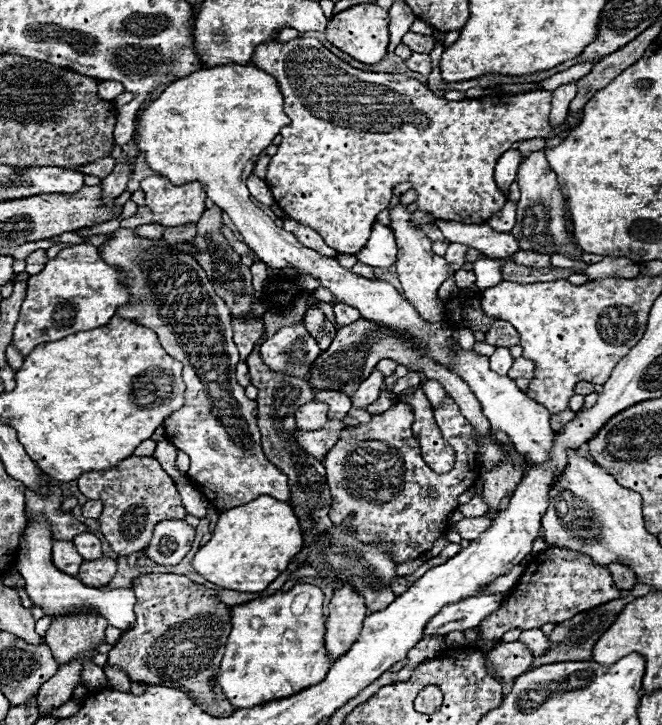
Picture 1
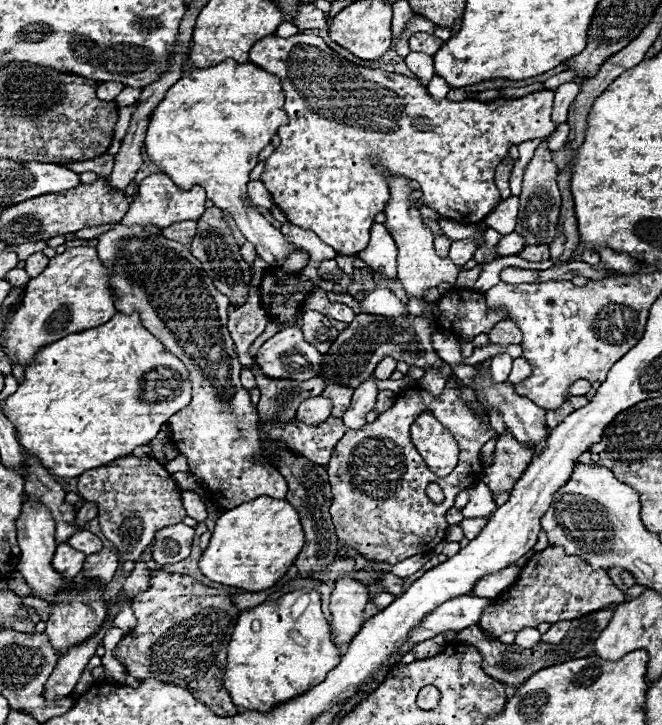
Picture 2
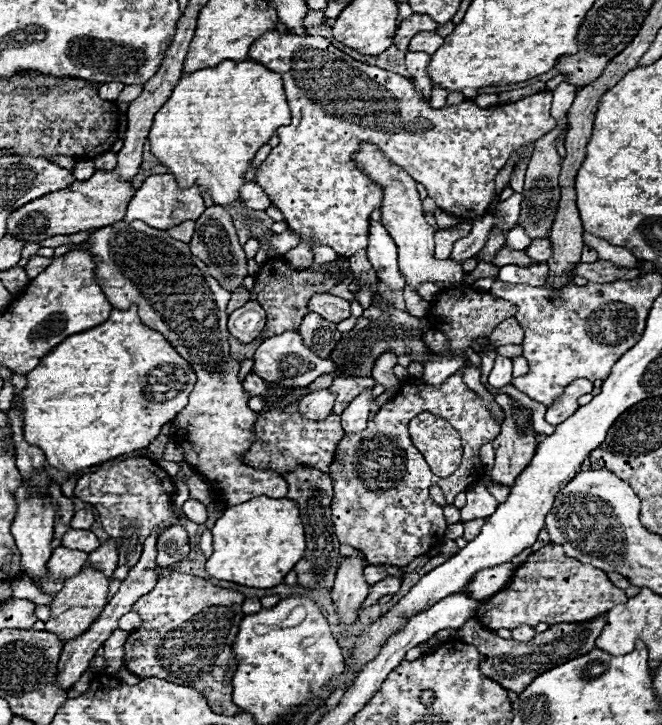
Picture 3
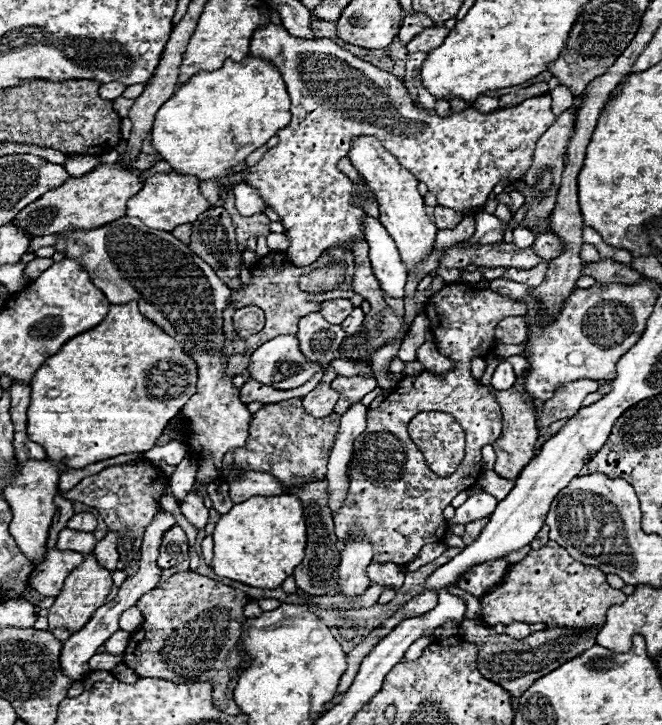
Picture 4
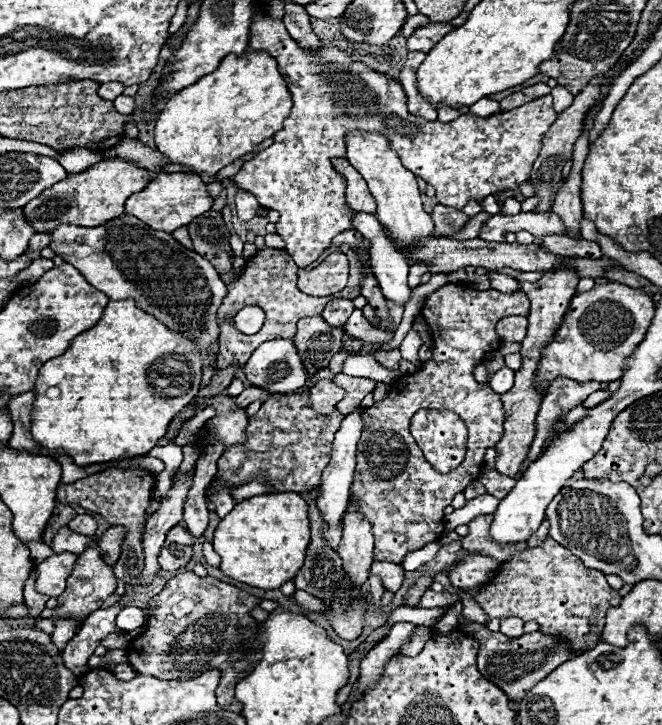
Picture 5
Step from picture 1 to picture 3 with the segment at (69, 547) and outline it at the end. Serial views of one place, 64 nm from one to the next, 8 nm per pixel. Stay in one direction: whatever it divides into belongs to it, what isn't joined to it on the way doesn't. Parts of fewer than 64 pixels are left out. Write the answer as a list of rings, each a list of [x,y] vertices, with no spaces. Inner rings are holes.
[[[64,546],[54,548],[47,564],[51,578],[44,580],[42,584],[38,584],[40,590],[44,594],[60,592],[64,580],[68,580],[70,576],[76,576],[82,570],[86,558],[88,558],[88,554],[82,550],[68,550]]]

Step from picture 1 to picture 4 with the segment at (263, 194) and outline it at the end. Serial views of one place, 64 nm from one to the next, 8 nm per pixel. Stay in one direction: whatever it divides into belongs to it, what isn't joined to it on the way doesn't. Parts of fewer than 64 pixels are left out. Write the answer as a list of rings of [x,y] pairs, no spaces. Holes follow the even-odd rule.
[[[236,184],[234,194],[236,194],[236,208],[242,216],[252,216],[266,210],[264,198],[250,184]]]

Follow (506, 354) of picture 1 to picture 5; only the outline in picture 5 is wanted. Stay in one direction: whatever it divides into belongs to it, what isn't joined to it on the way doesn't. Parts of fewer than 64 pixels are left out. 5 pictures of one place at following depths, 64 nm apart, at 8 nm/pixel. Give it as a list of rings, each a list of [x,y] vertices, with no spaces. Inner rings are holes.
[[[504,366],[504,368],[500,368],[492,378],[490,378],[490,388],[496,392],[496,394],[504,394],[504,392],[508,392],[510,388],[512,388],[512,384],[514,384],[514,372],[508,368],[508,366]]]

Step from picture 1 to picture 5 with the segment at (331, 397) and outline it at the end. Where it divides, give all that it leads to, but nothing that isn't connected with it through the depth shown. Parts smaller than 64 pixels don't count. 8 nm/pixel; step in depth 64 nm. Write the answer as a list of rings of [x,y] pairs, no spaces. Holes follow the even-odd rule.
[[[336,374],[334,384],[346,390],[346,396],[336,404],[336,410],[340,410],[342,414],[348,414],[348,412],[356,410],[360,406],[362,398],[366,394],[370,394],[374,390],[374,386],[376,386],[374,380],[354,378],[354,376],[346,376],[346,374]]]

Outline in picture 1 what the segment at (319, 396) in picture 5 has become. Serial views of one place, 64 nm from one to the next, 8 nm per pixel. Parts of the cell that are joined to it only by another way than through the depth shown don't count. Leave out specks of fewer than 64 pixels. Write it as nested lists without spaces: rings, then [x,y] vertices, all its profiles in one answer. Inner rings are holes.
[[[308,402],[302,408],[298,408],[296,412],[296,428],[302,430],[314,430],[314,428],[322,428],[322,424],[326,424],[326,404],[320,402]]]

